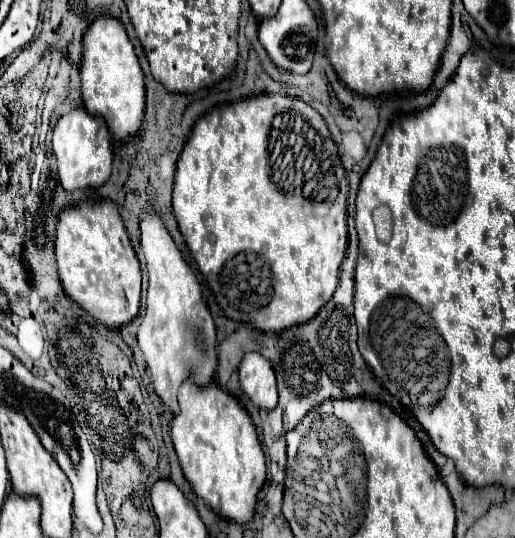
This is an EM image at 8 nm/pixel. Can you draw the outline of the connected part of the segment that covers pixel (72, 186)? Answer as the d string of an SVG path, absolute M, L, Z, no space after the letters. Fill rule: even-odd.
M74 108L62 116L54 128L54 156L58 162L58 180L66 192L100 188L112 172L112 140L102 118L90 116L84 108Z

